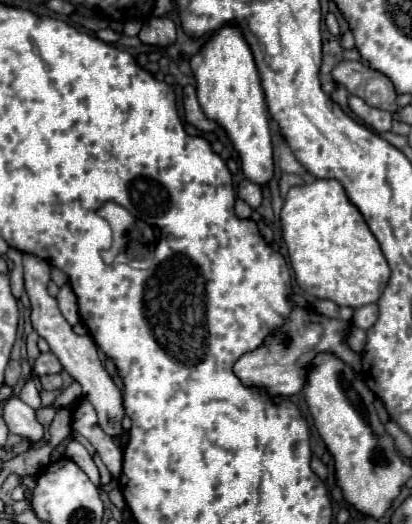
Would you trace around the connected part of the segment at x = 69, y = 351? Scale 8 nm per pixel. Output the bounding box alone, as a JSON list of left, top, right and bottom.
[23,254,129,446]

